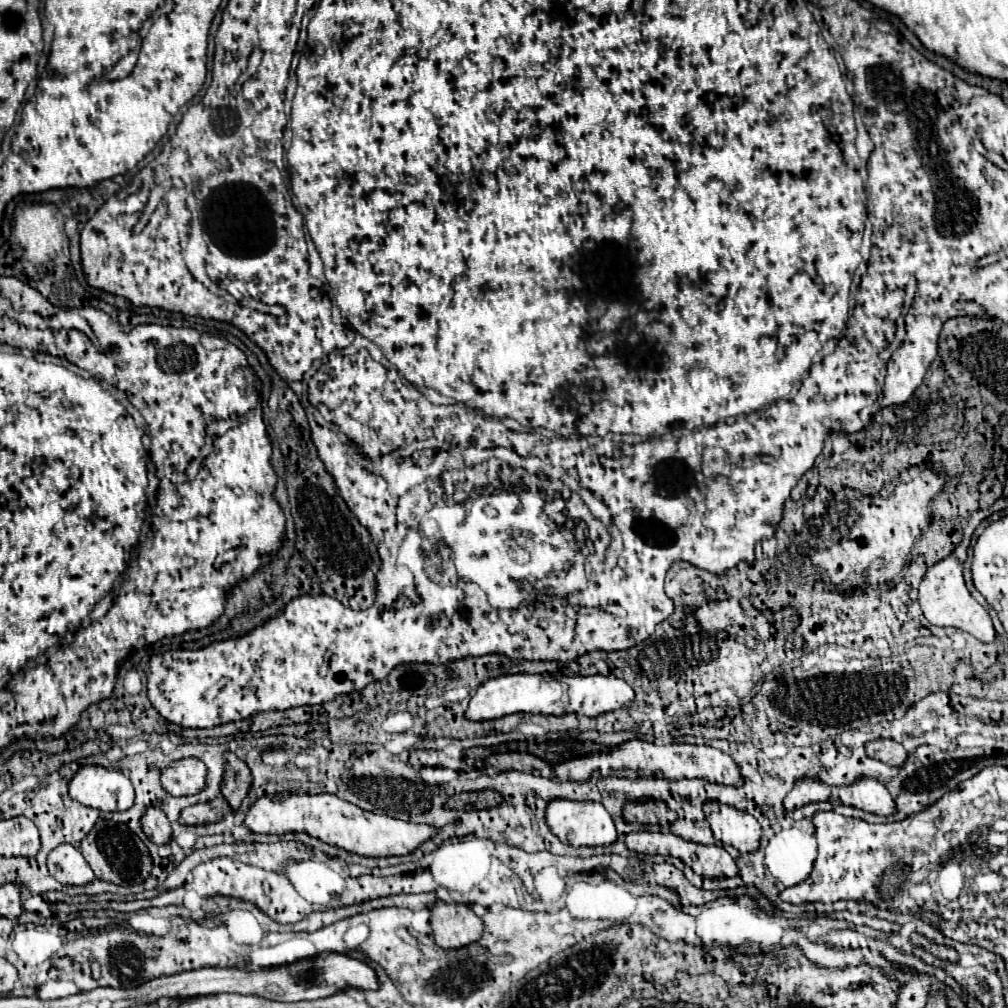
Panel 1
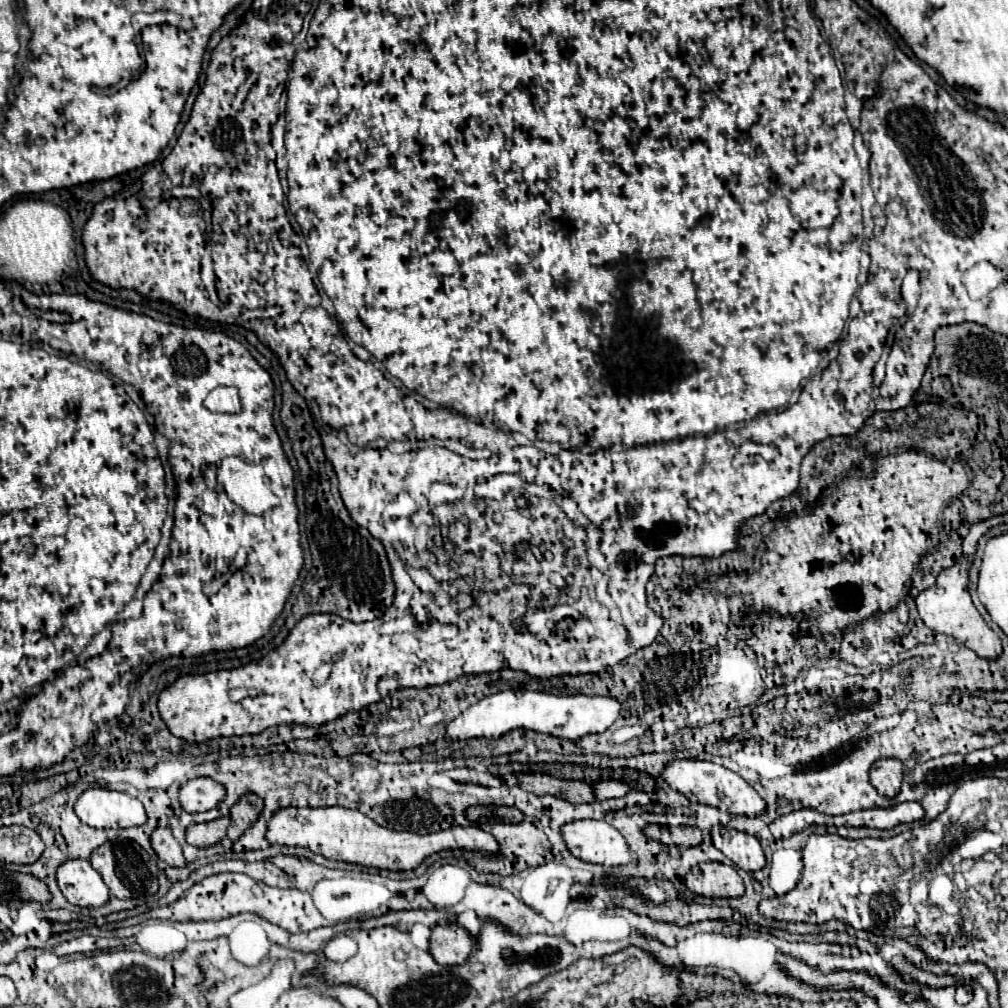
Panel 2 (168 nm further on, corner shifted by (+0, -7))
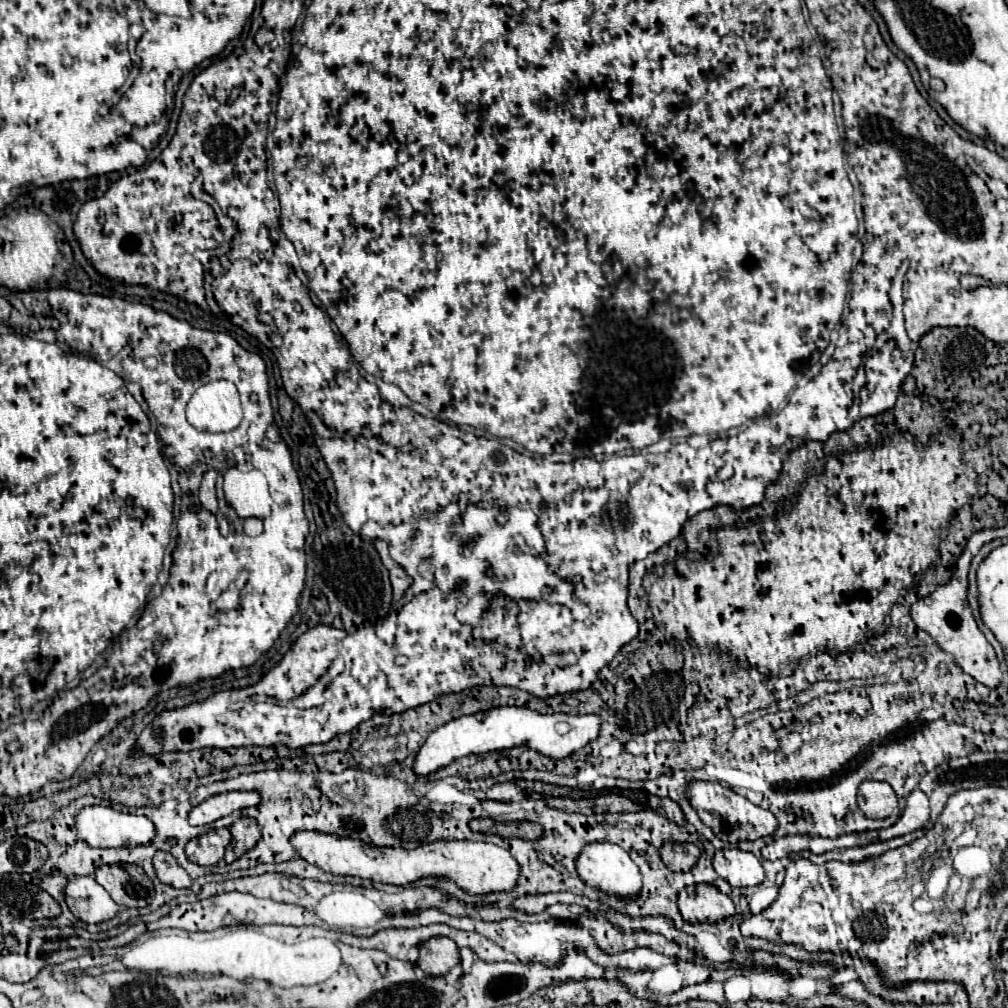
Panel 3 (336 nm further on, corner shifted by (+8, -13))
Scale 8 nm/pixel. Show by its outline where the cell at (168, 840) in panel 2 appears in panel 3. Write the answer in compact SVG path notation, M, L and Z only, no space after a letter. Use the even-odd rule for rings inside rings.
M159 851L153 859L153 867L155 867L159 881L165 883L165 885L171 885L175 889L187 889L187 887L193 885L187 871L175 861L175 857L171 853Z

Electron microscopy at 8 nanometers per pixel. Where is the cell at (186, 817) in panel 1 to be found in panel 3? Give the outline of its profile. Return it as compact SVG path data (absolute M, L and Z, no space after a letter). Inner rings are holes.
M211 829L201 837L195 837L187 843L185 853L187 859L191 863L209 867L209 865L217 865L223 859L225 847L231 841L231 833L229 829Z

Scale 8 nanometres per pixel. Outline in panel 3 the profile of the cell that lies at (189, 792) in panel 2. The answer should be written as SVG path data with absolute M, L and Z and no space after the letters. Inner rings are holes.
M227 791L227 793L215 795L215 797L203 801L201 805L197 805L189 813L189 823L195 827L207 825L207 823L213 823L233 811L239 811L245 807L257 807L259 803L261 803L261 799L259 799L259 793L255 793L255 791L245 791L245 793Z

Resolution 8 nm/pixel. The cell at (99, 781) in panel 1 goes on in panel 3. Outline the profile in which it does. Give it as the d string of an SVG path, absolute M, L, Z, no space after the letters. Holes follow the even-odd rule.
M85 807L77 815L77 833L79 839L85 841L89 847L137 847L137 845L149 845L155 839L155 825L151 819L143 815L131 815L131 813L119 813L111 807Z

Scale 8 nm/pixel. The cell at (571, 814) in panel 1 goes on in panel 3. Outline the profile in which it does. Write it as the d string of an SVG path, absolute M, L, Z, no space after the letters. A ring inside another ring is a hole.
M613 843L587 845L577 859L577 873L585 885L589 885L597 891L603 891L607 895L621 897L621 899L637 899L639 897L641 873L637 869L637 865L631 861L631 857L619 845L613 845Z

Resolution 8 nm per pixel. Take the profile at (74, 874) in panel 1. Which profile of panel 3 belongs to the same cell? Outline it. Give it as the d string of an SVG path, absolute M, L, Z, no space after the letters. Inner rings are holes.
M75 877L65 887L71 913L85 923L103 923L123 911L93 877Z

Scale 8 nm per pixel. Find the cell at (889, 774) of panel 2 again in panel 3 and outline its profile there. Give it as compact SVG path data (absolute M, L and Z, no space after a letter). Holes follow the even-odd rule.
M865 781L859 787L857 805L869 819L885 819L897 807L897 795L889 783Z

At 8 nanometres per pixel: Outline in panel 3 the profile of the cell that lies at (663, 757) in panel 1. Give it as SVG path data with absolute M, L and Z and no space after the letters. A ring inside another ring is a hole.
M693 781L687 787L687 797L689 797L693 809L699 813L699 819L707 827L713 829L717 839L721 839L721 841L725 841L729 845L737 845L741 841L755 841L755 839L773 835L777 831L777 827L779 827L779 821L775 819L775 815L771 811L765 811L759 805L753 805L745 797L737 795L733 789L721 787L719 783Z

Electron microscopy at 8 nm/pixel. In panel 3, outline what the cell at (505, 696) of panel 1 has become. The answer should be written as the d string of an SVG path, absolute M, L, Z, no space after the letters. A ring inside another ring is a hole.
M495 707L485 713L477 715L465 715L459 719L453 719L445 723L443 727L435 729L427 741L421 745L413 771L419 777L425 777L429 773L435 773L455 759L467 757L467 755L481 755L489 751L503 751L511 747L529 747L533 751L539 751L541 755L547 755L551 759L565 759L567 755L573 755L575 751L583 749L587 743L597 739L599 735L599 717L597 715L565 715L565 713L553 713L553 715L541 715L527 707Z

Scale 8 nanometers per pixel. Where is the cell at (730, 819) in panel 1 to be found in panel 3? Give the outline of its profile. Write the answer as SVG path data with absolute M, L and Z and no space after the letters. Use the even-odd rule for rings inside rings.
M741 849L717 851L713 857L713 869L731 887L753 887L765 879L759 859L753 853Z

